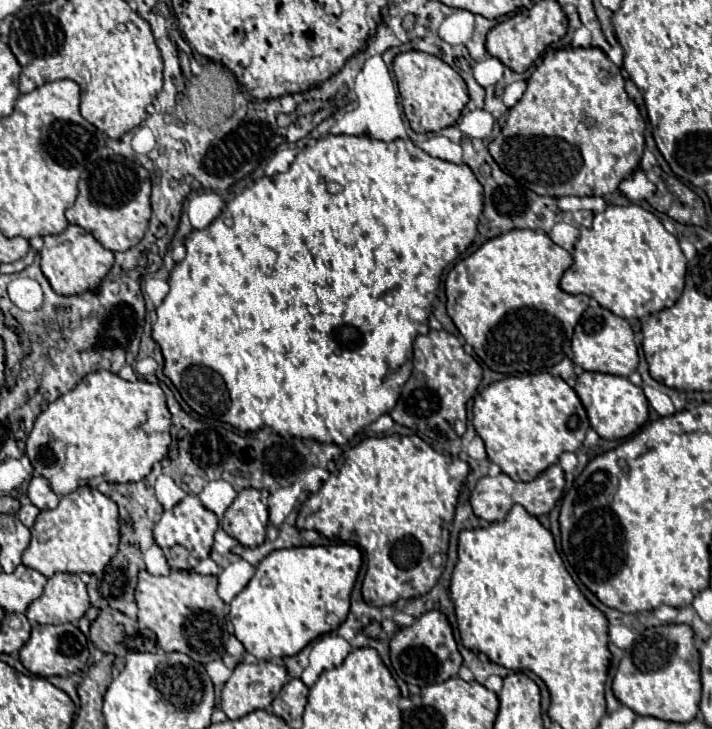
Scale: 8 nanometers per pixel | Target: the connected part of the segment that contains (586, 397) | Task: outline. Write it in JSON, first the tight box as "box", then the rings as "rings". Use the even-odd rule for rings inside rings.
{"box":[574,372,648,440],"rings":[[[584,372],[578,376],[574,390],[582,400],[592,428],[606,440],[610,438],[626,438],[634,434],[648,420],[648,400],[640,386],[634,386],[628,378],[600,374],[600,372]]]}

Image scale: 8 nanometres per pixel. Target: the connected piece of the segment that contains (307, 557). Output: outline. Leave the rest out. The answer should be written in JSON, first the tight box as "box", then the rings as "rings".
{"box":[230,544,362,660],"rings":[[[352,544],[298,546],[270,552],[258,564],[248,586],[230,604],[236,638],[258,660],[298,654],[306,644],[346,620],[360,566],[362,552]]]}

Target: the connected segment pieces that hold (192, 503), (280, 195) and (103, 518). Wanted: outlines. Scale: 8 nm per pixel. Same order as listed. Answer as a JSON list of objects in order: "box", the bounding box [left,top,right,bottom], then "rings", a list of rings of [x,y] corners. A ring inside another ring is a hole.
[{"box":[154,494,218,570],"rings":[[[190,494],[174,510],[162,514],[160,522],[154,526],[154,536],[156,536],[156,542],[160,544],[160,548],[164,550],[166,558],[172,562],[172,566],[180,568],[180,570],[188,570],[192,566],[180,566],[180,546],[186,548],[192,558],[198,558],[198,560],[208,558],[216,530],[218,530],[218,516],[214,516],[214,512],[204,508],[202,502],[198,500],[198,496]]]},{"box":[152,134,482,444],"rings":[[[340,134],[340,136],[328,136],[328,138],[320,138],[316,144],[300,150],[296,154],[296,160],[292,162],[290,170],[284,172],[284,174],[276,174],[274,178],[260,178],[252,188],[246,188],[242,194],[238,194],[234,200],[228,202],[226,210],[204,230],[194,230],[186,236],[186,258],[174,266],[172,274],[170,274],[170,292],[168,296],[164,298],[164,302],[156,308],[156,314],[158,314],[158,320],[156,324],[152,326],[152,338],[158,342],[158,346],[162,348],[162,354],[164,354],[164,374],[172,380],[172,384],[178,388],[178,392],[182,394],[182,398],[186,400],[186,404],[196,410],[200,416],[206,416],[206,418],[220,418],[222,422],[228,422],[232,424],[234,428],[242,430],[242,432],[256,432],[264,426],[270,426],[276,434],[280,436],[296,436],[296,438],[312,438],[312,440],[318,440],[318,442],[334,442],[334,444],[346,444],[356,432],[360,432],[362,428],[366,428],[368,424],[372,424],[374,420],[378,420],[382,414],[388,414],[398,396],[400,396],[400,390],[402,384],[410,378],[412,374],[412,344],[416,340],[416,336],[420,334],[426,334],[430,330],[428,326],[428,318],[430,318],[430,310],[432,310],[432,304],[430,304],[430,290],[438,290],[440,286],[440,274],[442,270],[454,262],[470,244],[472,240],[476,238],[478,234],[478,218],[482,214],[482,184],[478,184],[476,176],[472,174],[472,170],[466,166],[466,164],[452,164],[452,162],[446,162],[446,160],[440,160],[440,158],[434,158],[430,154],[426,154],[422,148],[418,148],[412,140],[394,140],[390,144],[382,142],[382,140],[370,140],[370,136],[348,136],[348,134]],[[328,184],[336,184],[342,188],[340,194],[330,194],[328,192]]]},{"box":[22,486,120,578],"rings":[[[84,486],[72,494],[62,496],[60,504],[54,510],[42,510],[38,514],[38,518],[34,522],[32,542],[22,556],[22,564],[38,570],[46,578],[50,578],[52,574],[58,574],[58,572],[60,574],[64,574],[64,572],[68,572],[68,574],[84,574],[84,572],[98,574],[116,556],[118,544],[120,544],[120,514],[118,514],[116,502],[112,498],[100,494],[96,488]]]}]

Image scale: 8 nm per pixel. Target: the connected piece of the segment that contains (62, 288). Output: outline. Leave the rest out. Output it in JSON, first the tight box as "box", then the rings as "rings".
{"box":[40,224,114,296],"rings":[[[70,224],[64,232],[54,236],[44,236],[44,248],[40,250],[40,266],[48,282],[52,284],[54,292],[62,296],[72,294],[84,294],[88,290],[94,290],[110,272],[114,264],[114,254],[106,250],[92,234],[82,230],[76,224]]]}

